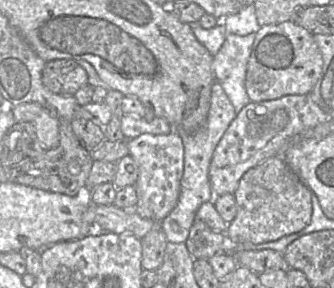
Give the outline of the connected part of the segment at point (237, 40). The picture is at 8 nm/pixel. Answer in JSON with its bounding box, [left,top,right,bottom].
[213,34,255,112]

